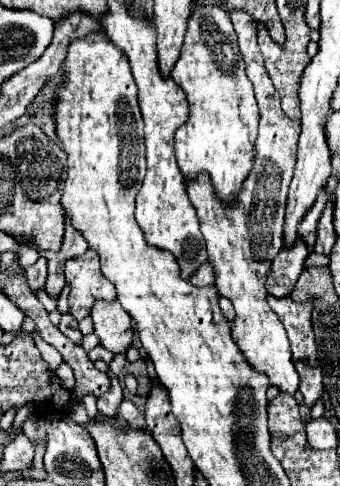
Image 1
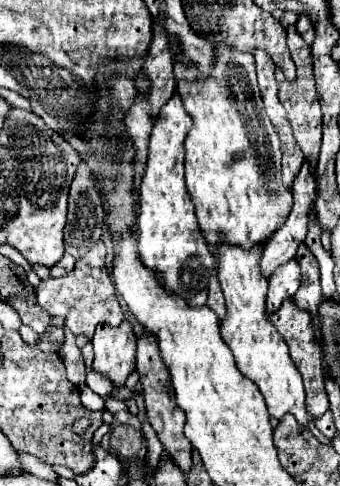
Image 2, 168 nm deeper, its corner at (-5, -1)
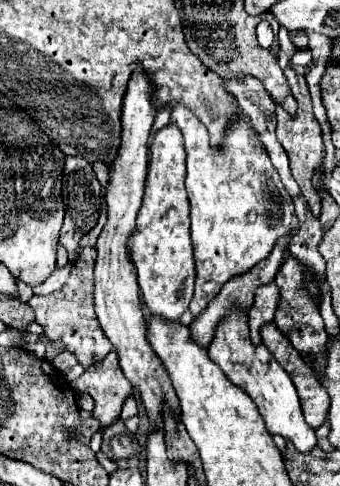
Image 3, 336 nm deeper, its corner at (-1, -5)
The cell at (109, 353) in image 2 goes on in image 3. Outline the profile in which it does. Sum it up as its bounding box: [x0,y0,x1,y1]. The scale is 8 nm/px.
[70,350,132,430]

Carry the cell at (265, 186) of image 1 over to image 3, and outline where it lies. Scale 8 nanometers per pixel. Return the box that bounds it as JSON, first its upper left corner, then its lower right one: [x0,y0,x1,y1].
[208,312,318,452]

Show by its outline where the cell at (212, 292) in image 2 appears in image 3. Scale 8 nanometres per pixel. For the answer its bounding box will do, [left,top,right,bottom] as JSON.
[170,104,298,314]

